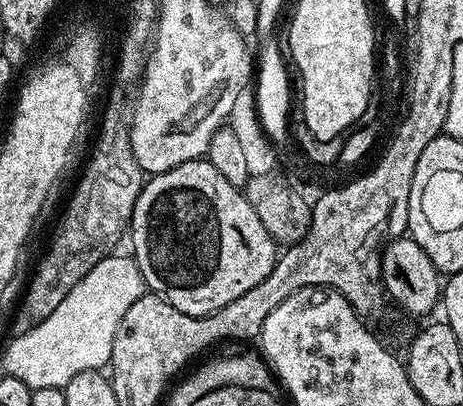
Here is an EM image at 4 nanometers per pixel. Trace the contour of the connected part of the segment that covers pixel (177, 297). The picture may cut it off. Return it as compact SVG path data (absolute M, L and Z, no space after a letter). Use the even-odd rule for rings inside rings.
M206 160L186 162L177 168L166 170L164 174L156 174L144 183L143 190L137 198L137 204L134 205L134 211L131 213L129 242L130 238L133 244L131 252L146 287L152 293L161 295L169 304L173 304L173 308L177 308L177 312L185 312L189 316L198 318L216 314L218 310L225 308L225 304L233 304L233 300L237 300L237 296L245 296L245 292L249 292L249 288L257 288L257 284L261 284L265 280L265 276L271 274L277 257L277 244L271 239L269 232L265 232L265 224L261 224L257 212L253 212L246 193L240 187L229 184L229 180L225 180L225 176L221 176L221 172L217 172L217 168L213 168L213 164Z

